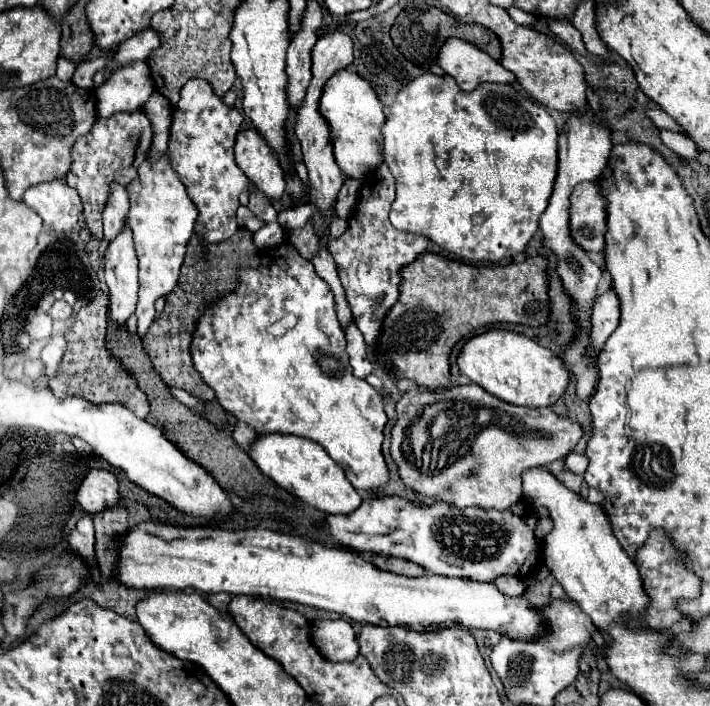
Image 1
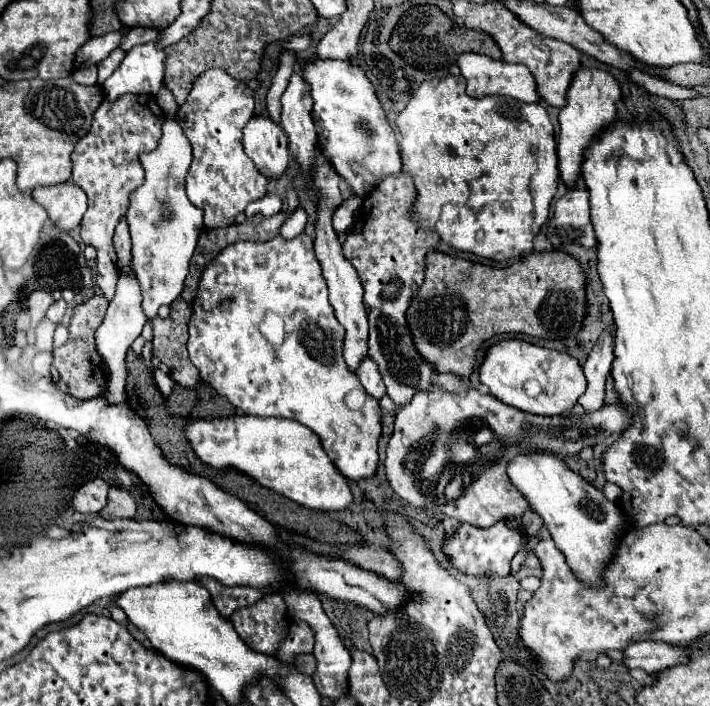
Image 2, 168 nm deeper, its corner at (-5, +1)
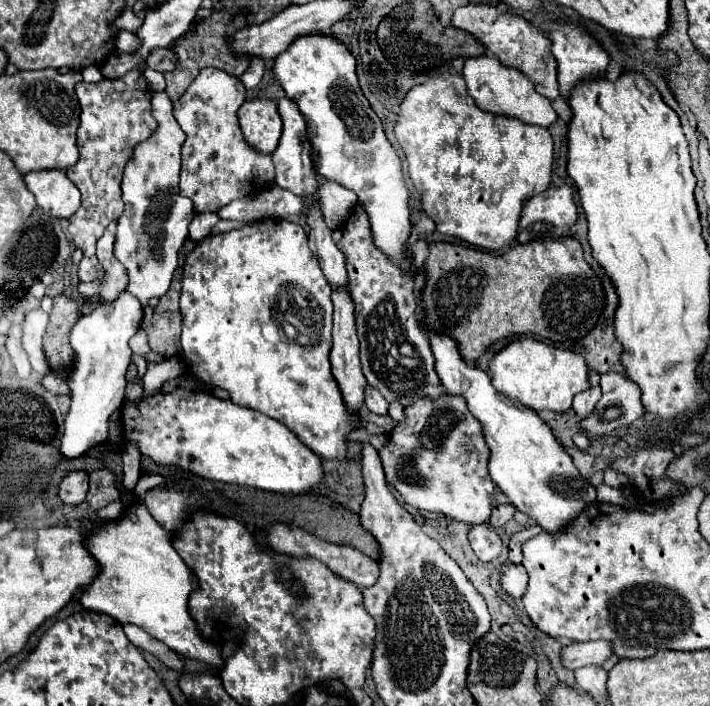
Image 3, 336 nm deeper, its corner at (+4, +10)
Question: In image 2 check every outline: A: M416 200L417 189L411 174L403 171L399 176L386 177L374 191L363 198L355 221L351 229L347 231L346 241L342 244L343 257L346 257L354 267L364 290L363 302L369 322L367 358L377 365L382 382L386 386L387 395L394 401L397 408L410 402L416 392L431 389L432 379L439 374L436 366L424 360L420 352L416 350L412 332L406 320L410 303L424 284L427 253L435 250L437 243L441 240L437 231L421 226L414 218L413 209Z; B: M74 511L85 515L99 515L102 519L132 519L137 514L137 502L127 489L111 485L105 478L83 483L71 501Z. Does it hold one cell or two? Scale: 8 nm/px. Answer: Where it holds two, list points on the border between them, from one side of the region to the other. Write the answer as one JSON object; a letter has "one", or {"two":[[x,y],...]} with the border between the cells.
{"A":"one","B":{"two":[[112,485],[108,489],[106,504],[98,514]]}}

